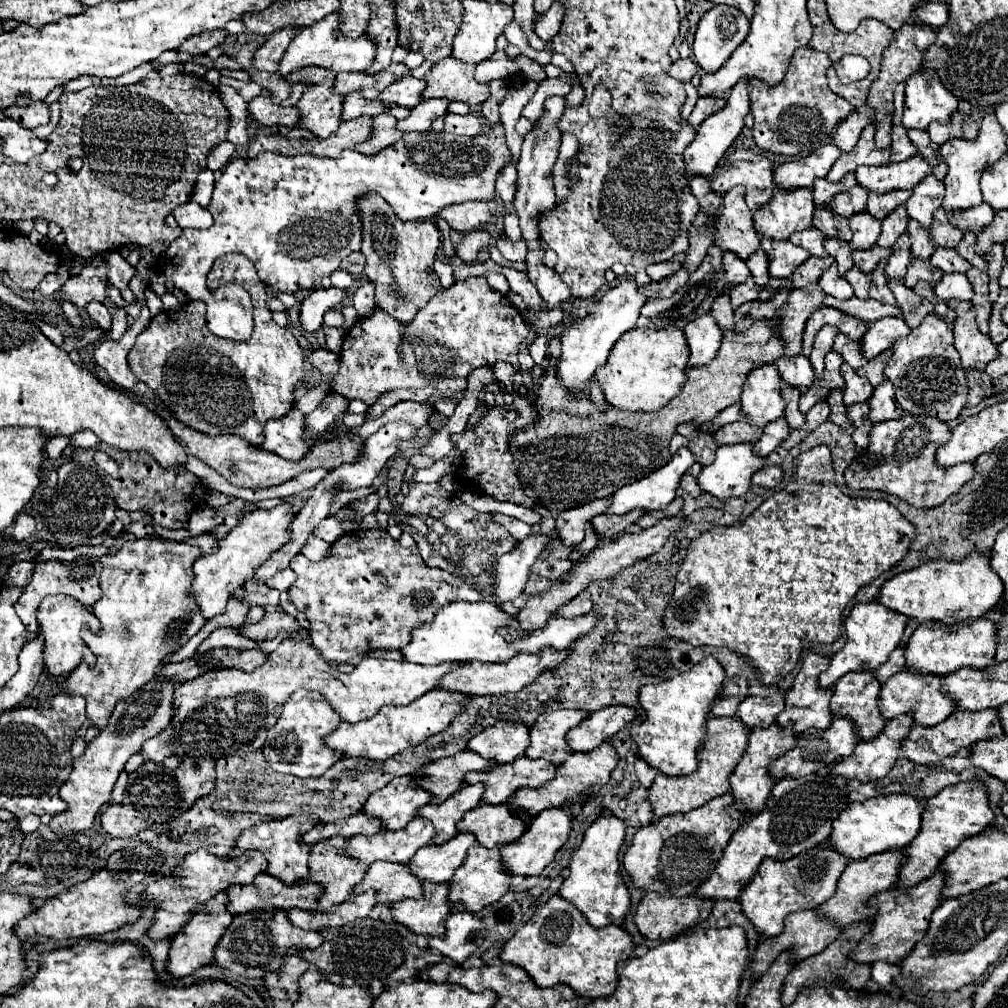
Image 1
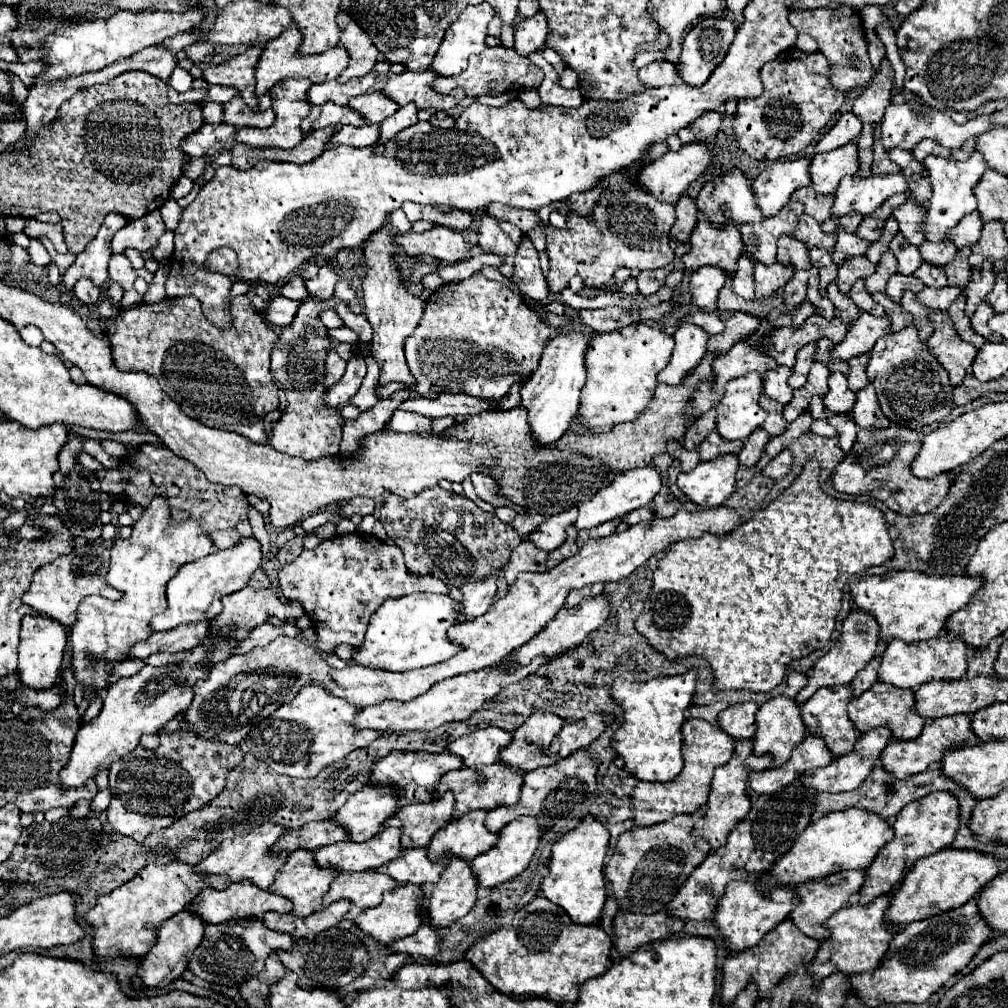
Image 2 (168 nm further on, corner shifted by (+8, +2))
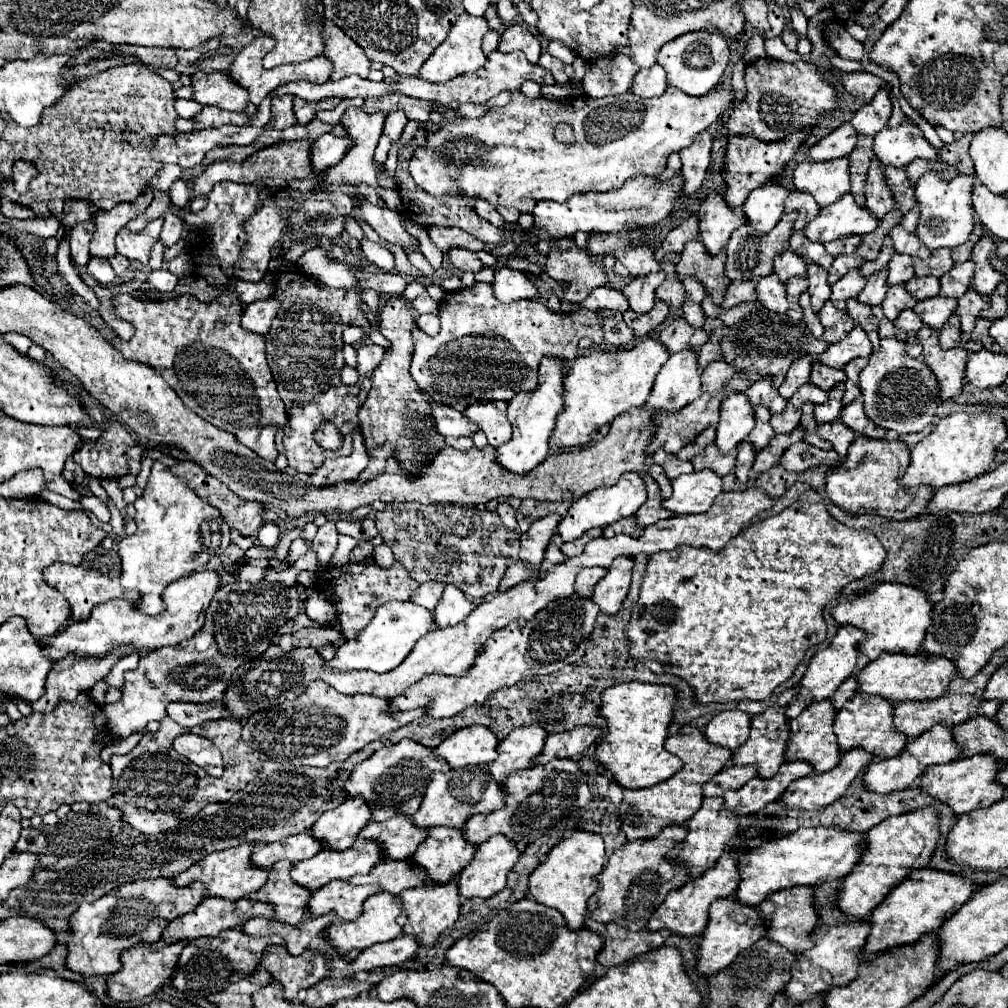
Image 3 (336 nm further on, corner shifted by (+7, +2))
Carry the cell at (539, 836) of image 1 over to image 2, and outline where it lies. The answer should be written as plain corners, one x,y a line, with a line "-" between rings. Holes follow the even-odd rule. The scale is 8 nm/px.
519,817
519,819
511,821
509,825
505,825
499,833
497,845
471,861
471,867
477,873
479,885
481,887
495,887
495,885
501,885
509,879
515,879
517,875
521,875
529,867
541,837
543,837
543,831
541,831
539,823
535,821
535,817

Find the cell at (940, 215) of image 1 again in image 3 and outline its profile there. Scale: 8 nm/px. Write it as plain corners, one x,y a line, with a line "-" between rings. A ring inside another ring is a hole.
936,249
928,259
914,259
914,273
916,277
942,277
952,269
950,249

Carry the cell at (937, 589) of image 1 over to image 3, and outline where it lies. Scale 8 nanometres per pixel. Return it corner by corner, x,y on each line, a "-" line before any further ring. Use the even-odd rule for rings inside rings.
878,583
872,591
852,595
846,603
834,605
830,613
838,625
852,625
868,635
866,639
858,641
858,651
864,653
870,661
878,659
880,653
920,653
924,633
932,623
932,603
926,599
926,593
900,583

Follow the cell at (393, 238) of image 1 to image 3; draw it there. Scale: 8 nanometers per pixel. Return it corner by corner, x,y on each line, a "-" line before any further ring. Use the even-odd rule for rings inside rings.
388,299
380,313
380,333
392,343
392,347
386,351
382,363
372,373
372,389
368,393
366,403
360,409
360,433
364,433
364,443
368,449
370,463
360,473
358,481
370,481
372,477
384,473
384,465
388,457
396,457
408,475
420,473
422,463
430,463
440,449
446,447
444,437
436,431
436,423
432,419
432,401
430,393
424,393
410,375
410,359
412,359
412,331
414,319
410,315
410,309
406,301
402,299

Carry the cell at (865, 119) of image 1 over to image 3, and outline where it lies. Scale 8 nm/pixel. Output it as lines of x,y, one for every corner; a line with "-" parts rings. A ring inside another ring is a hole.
844,123
842,127
834,129
830,135
820,139
814,147
810,147
808,157
812,161
830,161
850,155
850,151
856,147
856,131
850,123

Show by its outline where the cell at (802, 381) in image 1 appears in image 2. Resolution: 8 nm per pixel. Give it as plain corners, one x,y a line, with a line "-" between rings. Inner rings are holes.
779,365
777,369
771,369
765,375
765,381
763,381
765,383
763,385
765,395
771,397
771,399
777,399
783,405
787,405
791,401
791,397
793,397
793,389
787,385
789,377
791,377
791,369
787,369
783,365

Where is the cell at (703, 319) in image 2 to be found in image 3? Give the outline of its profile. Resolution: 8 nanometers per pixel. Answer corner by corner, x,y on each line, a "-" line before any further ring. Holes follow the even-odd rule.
674,319
658,335
658,341
666,347
666,351
670,355
674,355
686,347
700,349
706,343
706,339
708,339
706,333
702,333
700,329
692,329
690,325
686,325
684,319

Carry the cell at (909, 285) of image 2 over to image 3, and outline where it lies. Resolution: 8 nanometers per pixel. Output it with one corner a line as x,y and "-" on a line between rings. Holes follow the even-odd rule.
890,285
886,291
886,299
882,303
882,311
884,311
884,317
894,321
900,311
912,309
914,305
916,305
916,301
906,293
904,285

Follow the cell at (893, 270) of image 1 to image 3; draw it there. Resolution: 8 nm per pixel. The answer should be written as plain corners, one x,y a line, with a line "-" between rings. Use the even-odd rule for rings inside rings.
880,271
880,273
874,273
868,277
866,281
866,287
860,291
858,295
858,301
864,303
864,305
882,305
884,301
884,295
886,295
886,271

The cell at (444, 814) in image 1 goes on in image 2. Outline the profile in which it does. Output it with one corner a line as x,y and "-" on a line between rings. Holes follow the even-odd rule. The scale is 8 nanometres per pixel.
447,791
445,795
429,801
429,803
413,803
399,809
393,817
385,821
385,827
401,827
401,845
407,847
429,847
431,837
437,829
453,819
455,801
453,793

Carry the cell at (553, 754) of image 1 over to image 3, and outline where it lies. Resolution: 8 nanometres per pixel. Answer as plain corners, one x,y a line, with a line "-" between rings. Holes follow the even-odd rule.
538,725
512,729
510,735
498,743
498,759
488,765
492,777
502,783
510,773
534,767
534,757
542,751
546,735

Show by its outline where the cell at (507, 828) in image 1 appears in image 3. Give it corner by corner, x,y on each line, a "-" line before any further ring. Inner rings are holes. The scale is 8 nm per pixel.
432,827
408,861
422,865
432,883
448,883
470,863
474,851
476,847
462,837
460,829

